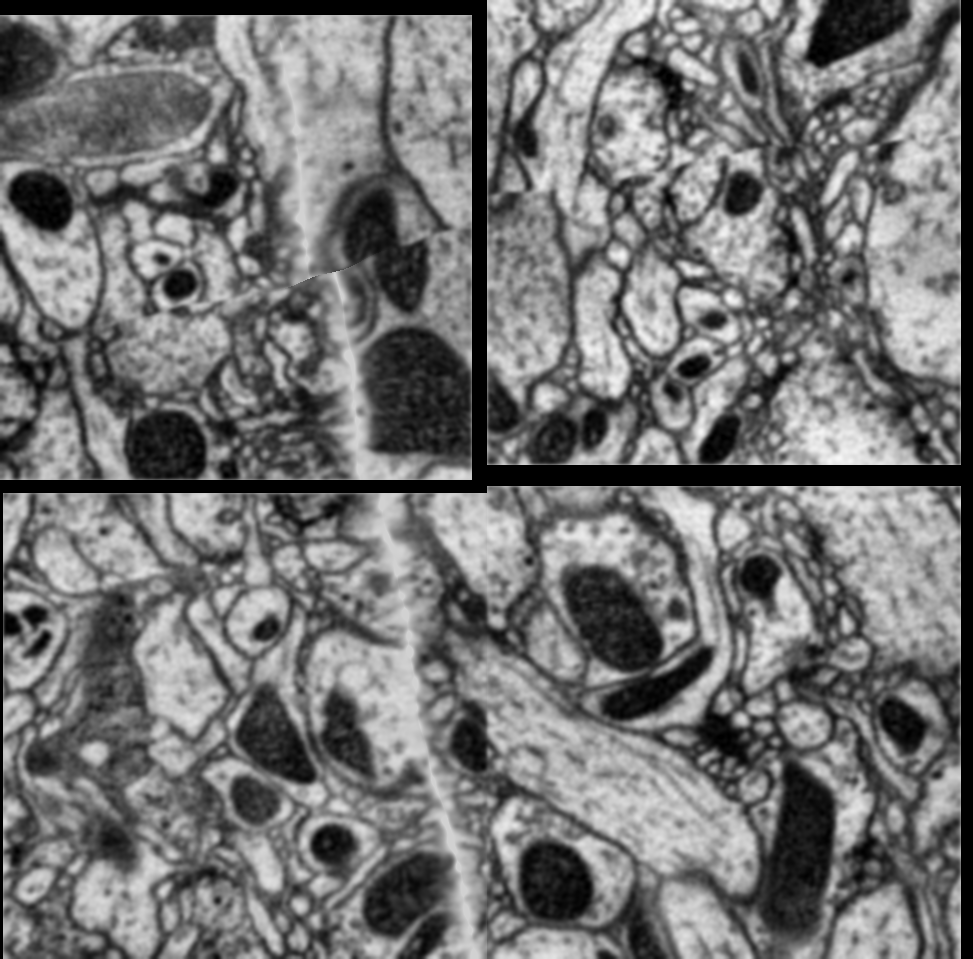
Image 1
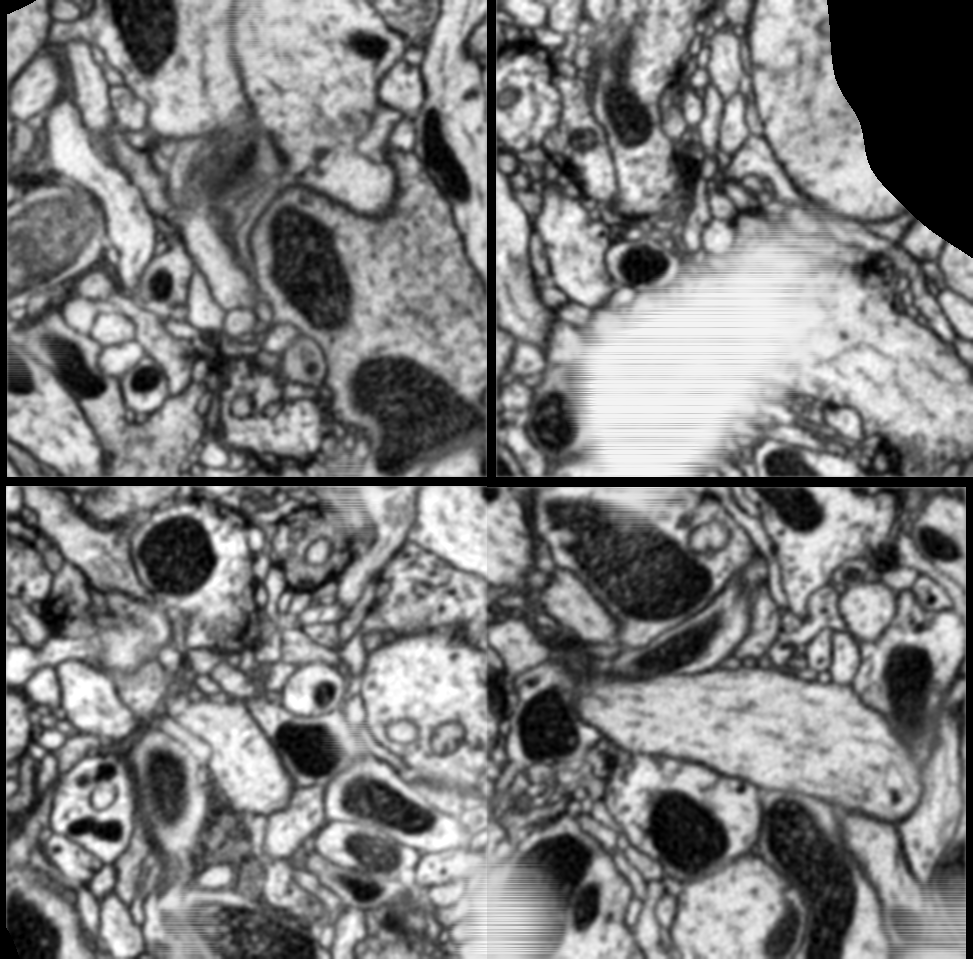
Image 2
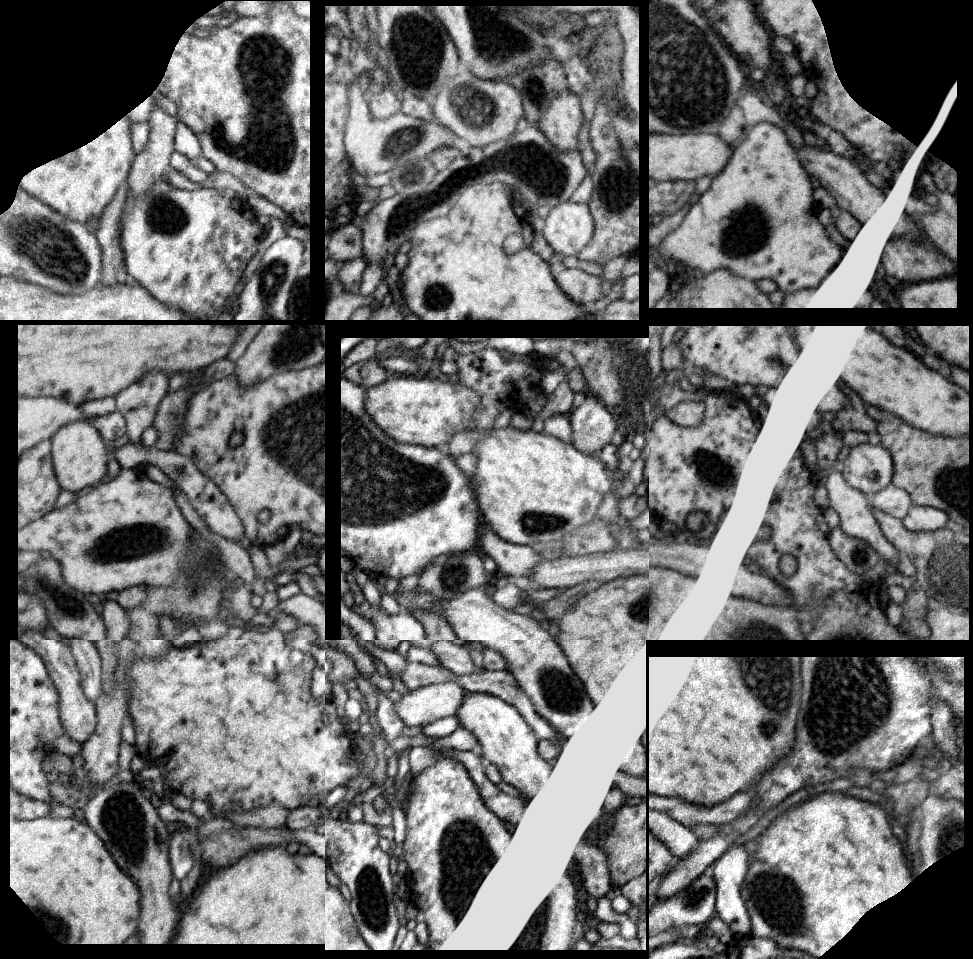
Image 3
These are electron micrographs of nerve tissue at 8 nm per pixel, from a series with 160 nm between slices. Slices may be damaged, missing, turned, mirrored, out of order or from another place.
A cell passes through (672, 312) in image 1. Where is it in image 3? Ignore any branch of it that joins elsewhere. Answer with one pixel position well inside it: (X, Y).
(506, 740)

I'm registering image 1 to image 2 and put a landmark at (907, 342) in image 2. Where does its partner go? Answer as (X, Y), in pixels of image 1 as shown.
(918, 508)

